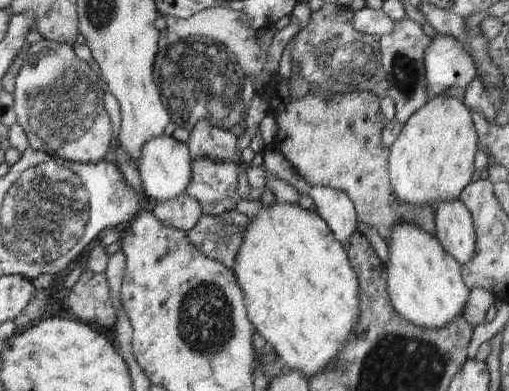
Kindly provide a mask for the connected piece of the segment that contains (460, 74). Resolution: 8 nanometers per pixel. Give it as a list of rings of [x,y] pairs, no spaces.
[[[436,33],[430,37],[431,43],[425,48],[424,64],[426,90],[431,97],[442,95],[448,88],[466,88],[472,80],[478,78],[471,56],[464,50],[463,44],[453,36]]]

